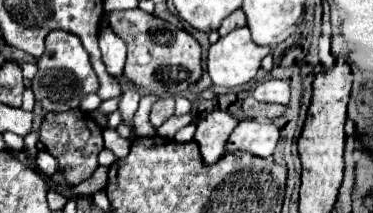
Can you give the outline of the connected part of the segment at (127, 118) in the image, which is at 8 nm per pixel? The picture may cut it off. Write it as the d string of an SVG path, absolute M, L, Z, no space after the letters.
M136 89L124 91L122 101L120 101L120 113L124 117L124 123L132 125L132 117L134 117L134 113L138 109L138 101L140 101L140 93Z

